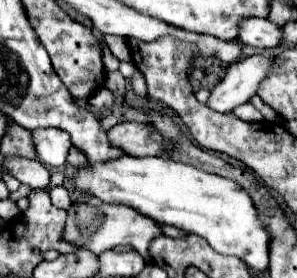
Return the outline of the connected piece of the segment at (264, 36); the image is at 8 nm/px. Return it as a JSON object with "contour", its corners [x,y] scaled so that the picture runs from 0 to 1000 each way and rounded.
{"contour":[[[835,65],[808,72],[808,115],[795,129],[801,158],[842,173],[923,173],[943,158],[943,94],[916,86],[896,65]]]}

